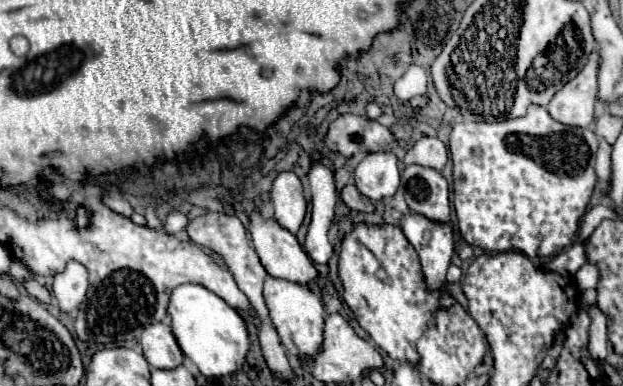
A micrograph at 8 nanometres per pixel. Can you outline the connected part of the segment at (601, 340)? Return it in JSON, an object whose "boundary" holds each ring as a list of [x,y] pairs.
{"boundary":[[[597,305],[587,307],[587,315],[591,319],[589,353],[595,361],[605,361],[605,357],[607,357],[607,317]]]}

